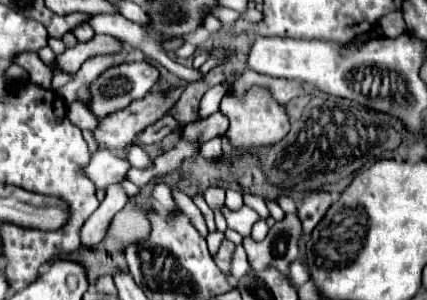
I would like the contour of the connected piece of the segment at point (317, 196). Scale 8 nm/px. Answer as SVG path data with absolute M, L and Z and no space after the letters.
M326 190L310 192L306 196L304 204L298 208L298 216L302 220L302 228L306 234L310 234L314 230L314 226L324 218L330 204L332 204L332 196Z

